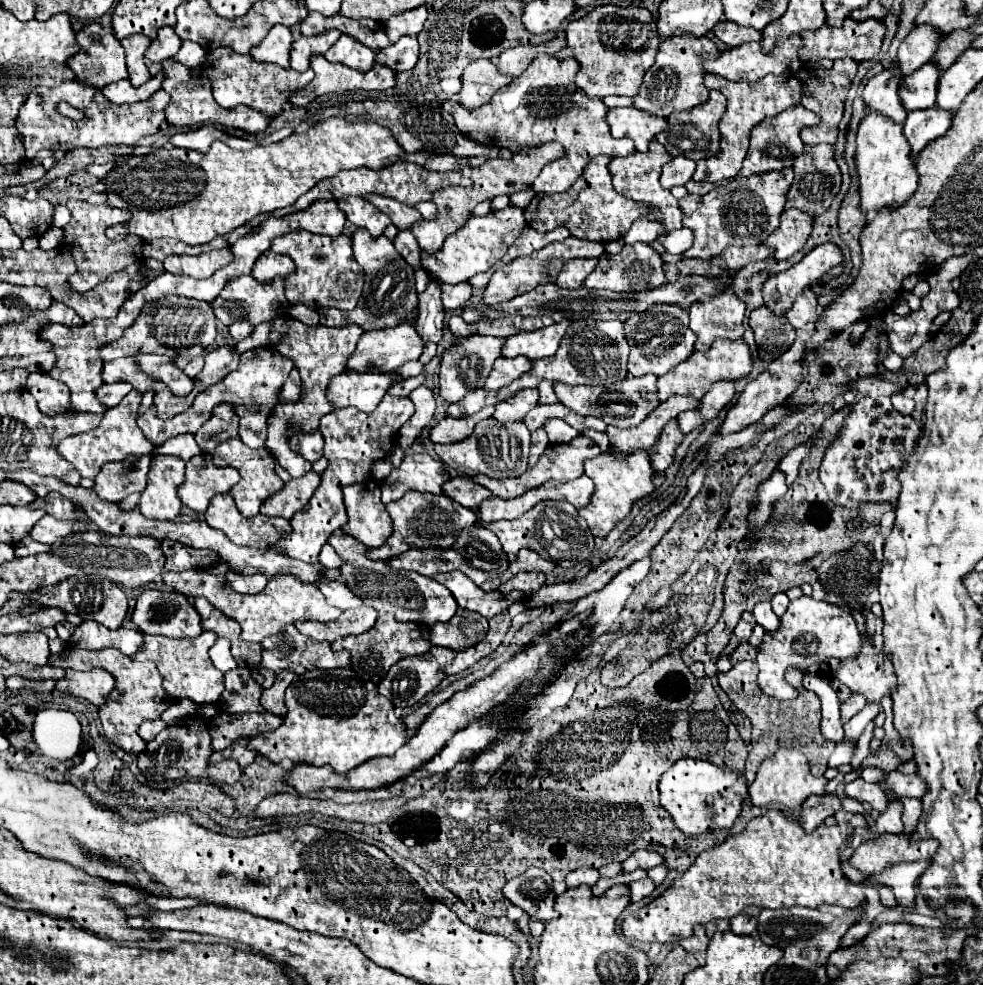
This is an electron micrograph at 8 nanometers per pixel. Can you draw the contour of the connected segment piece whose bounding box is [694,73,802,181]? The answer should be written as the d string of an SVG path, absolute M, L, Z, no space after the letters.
M706 73L704 75L704 85L708 89L718 89L728 99L728 107L726 107L724 117L718 123L720 153L714 155L714 157L696 161L694 181L720 181L720 179L736 177L738 171L742 169L742 159L748 151L750 129L766 117L774 117L788 107L800 105L800 99L802 99L802 83L798 83L792 73L784 73L784 75L778 75L778 77L770 75L770 83L766 83L764 79L760 79L756 83L750 83L750 81L738 81L736 83L736 81L724 79L724 77L714 75L714 73Z

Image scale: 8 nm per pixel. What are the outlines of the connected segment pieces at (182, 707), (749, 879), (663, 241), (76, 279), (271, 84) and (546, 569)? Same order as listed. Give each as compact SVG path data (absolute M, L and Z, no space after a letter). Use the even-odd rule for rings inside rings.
M180 699L180 701L176 701L174 705L170 705L166 709L166 713L162 715L162 721L164 723L174 723L174 721L180 721L180 719L186 719L186 717L196 715L196 711L198 711L198 705L194 701Z
M768 811L762 817L752 819L740 835L728 837L722 845L706 849L698 855L688 871L674 879L674 883L652 903L630 913L622 921L622 933L632 941L658 941L658 943L676 943L684 937L692 935L692 927L696 923L706 925L716 919L730 919L742 913L746 907L756 905L760 909L780 909L780 907L808 907L818 909L820 905L840 905L844 909L856 909L864 901L864 889L848 879L844 879L838 859L838 849L846 841L850 827L842 825L820 825L812 833L806 833L796 817L786 817L780 811Z
M682 227L682 229L676 229L676 231L664 233L664 235L658 237L658 243L660 243L668 253L680 255L680 251L686 251L686 247L690 247L690 243L692 243L692 231Z
M70 199L66 203L66 207L70 209L72 221L64 227L64 245L70 249L70 255L78 267L76 275L68 277L68 285L72 291L90 291L92 287L96 287L100 281L104 281L108 275L126 269L128 265L136 263L142 259L140 255L140 247L142 247L142 239L128 235L122 241L110 241L104 231L108 225L114 223L122 223L128 221L130 215L128 211L122 209L112 209L108 205L90 205L86 201L78 201L78 199Z
M218 47L208 53L206 59L206 75L212 83L214 99L222 107L236 107L236 105L248 105L252 109L262 111L266 117L276 117L282 111L282 101L288 99L288 93L298 91L306 87L314 79L314 71L294 71L288 69L288 83L280 81L282 69L272 63L260 63L252 59L250 55L240 55L232 51L230 47Z
M522 549L516 559L510 563L508 569L508 577L520 573L520 571L542 571L542 573L550 573L554 571L554 565L546 559L542 559L538 553L530 551L530 549Z

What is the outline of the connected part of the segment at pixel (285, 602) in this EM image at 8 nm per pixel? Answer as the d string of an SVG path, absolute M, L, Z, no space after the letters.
M204 569L188 570L182 573L164 572L162 581L176 589L176 591L190 598L204 597L208 599L218 611L228 615L230 619L236 619L242 627L240 639L242 641L258 641L262 643L266 637L272 637L280 633L288 623L294 621L334 621L342 613L340 609L328 605L324 595L320 593L316 583L304 583L296 575L274 575L266 589L256 595L244 595L232 591L228 579L224 575L214 575Z

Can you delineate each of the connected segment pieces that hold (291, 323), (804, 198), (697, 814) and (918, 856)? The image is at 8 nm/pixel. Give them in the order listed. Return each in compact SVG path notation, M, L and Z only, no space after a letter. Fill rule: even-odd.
M278 317L274 323L274 329L270 333L270 347L276 347L276 351L280 351L282 355L294 359L294 367L300 371L302 377L302 395L298 401L294 403L284 403L280 401L274 407L274 413L268 417L268 437L266 437L266 447L268 451L272 451L278 459L278 463L290 471L292 477L302 477L306 471L312 469L312 465L302 459L298 453L290 451L288 443L286 443L286 427L288 423L294 423L298 429L304 431L314 431L318 429L318 419L326 413L332 411L330 401L326 399L326 387L332 375L342 373L346 369L346 359L352 355L358 339L362 335L362 329L358 329L358 325L350 323L344 327L326 327L326 325L306 325L298 319L292 317ZM274 431L274 439L272 433Z
M818 145L818 147L806 147L804 153L794 159L792 163L792 169L794 169L794 183L790 185L788 193L786 193L786 209L792 209L792 207L798 207L800 211L816 217L820 213L824 213L832 199L836 197L838 189L840 189L840 171L838 171L838 165L834 161L834 147L832 145Z
M680 759L660 777L660 805L670 813L674 825L688 837L732 829L742 811L746 791L744 775L724 771L702 759Z
M880 835L880 839L872 839L862 843L850 857L850 865L862 873L870 873L870 875L878 875L882 873L886 867L896 865L900 861L926 861L930 859L930 855L934 855L938 843L934 843L934 839L926 839L926 843L906 843L906 835Z

